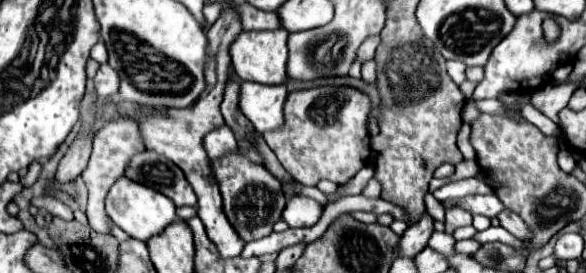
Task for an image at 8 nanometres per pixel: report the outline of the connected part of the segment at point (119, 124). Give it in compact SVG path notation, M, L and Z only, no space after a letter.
M127 115L127 119L119 119L115 123L109 123L95 135L89 165L81 173L81 177L87 185L87 191L89 191L89 201L87 201L87 211L85 213L87 213L87 219L89 219L89 225L91 225L93 231L111 233L111 219L105 213L103 199L105 199L111 183L115 183L115 179L121 177L123 171L127 169L127 163L131 161L131 155L135 155L139 151L145 151L145 143L143 143L143 137L139 135L139 121L137 121L135 115Z

